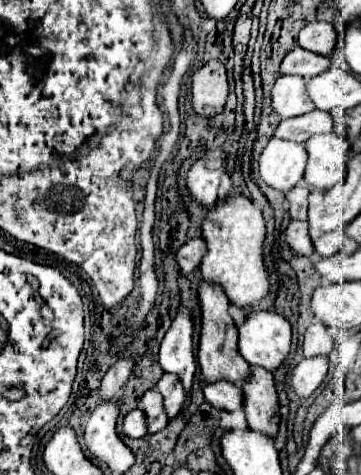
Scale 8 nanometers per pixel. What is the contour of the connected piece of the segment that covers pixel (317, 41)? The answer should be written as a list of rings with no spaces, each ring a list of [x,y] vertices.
[[[310,22],[300,30],[298,44],[316,54],[328,56],[336,46],[336,30],[330,22]]]

